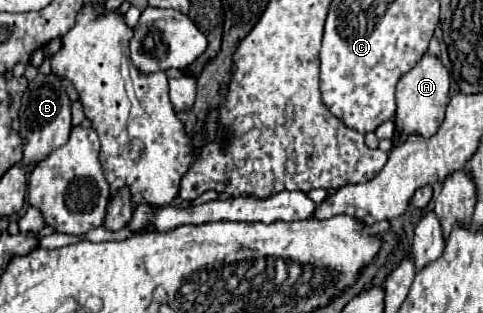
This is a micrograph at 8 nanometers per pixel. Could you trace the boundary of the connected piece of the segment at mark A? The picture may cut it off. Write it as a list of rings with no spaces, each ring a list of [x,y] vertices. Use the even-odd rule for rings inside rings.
[[[426,54],[410,72],[406,72],[400,78],[396,86],[396,106],[398,106],[394,116],[396,130],[406,136],[414,136],[414,134],[422,138],[434,136],[444,118],[444,110],[448,104],[448,88],[450,88],[448,70],[442,66],[442,62],[436,56]]]

